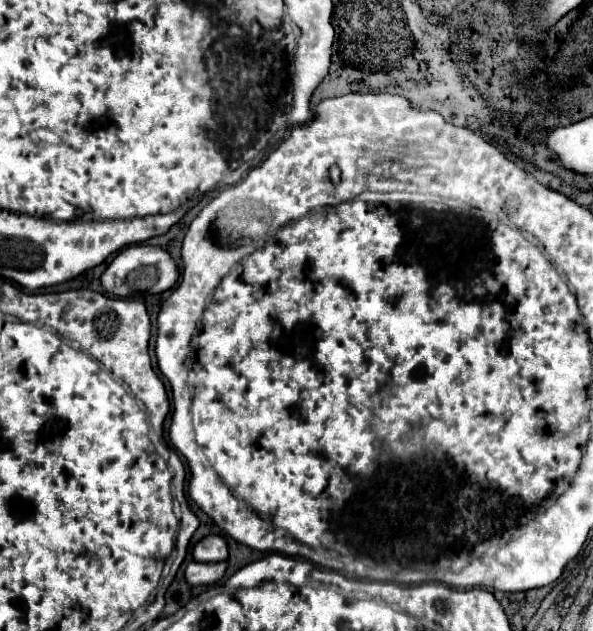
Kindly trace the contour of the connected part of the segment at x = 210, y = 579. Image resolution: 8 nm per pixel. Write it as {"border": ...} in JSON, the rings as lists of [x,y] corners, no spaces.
{"border":[[[190,561],[184,571],[184,579],[188,585],[214,585],[224,577],[226,563],[198,563]]]}

